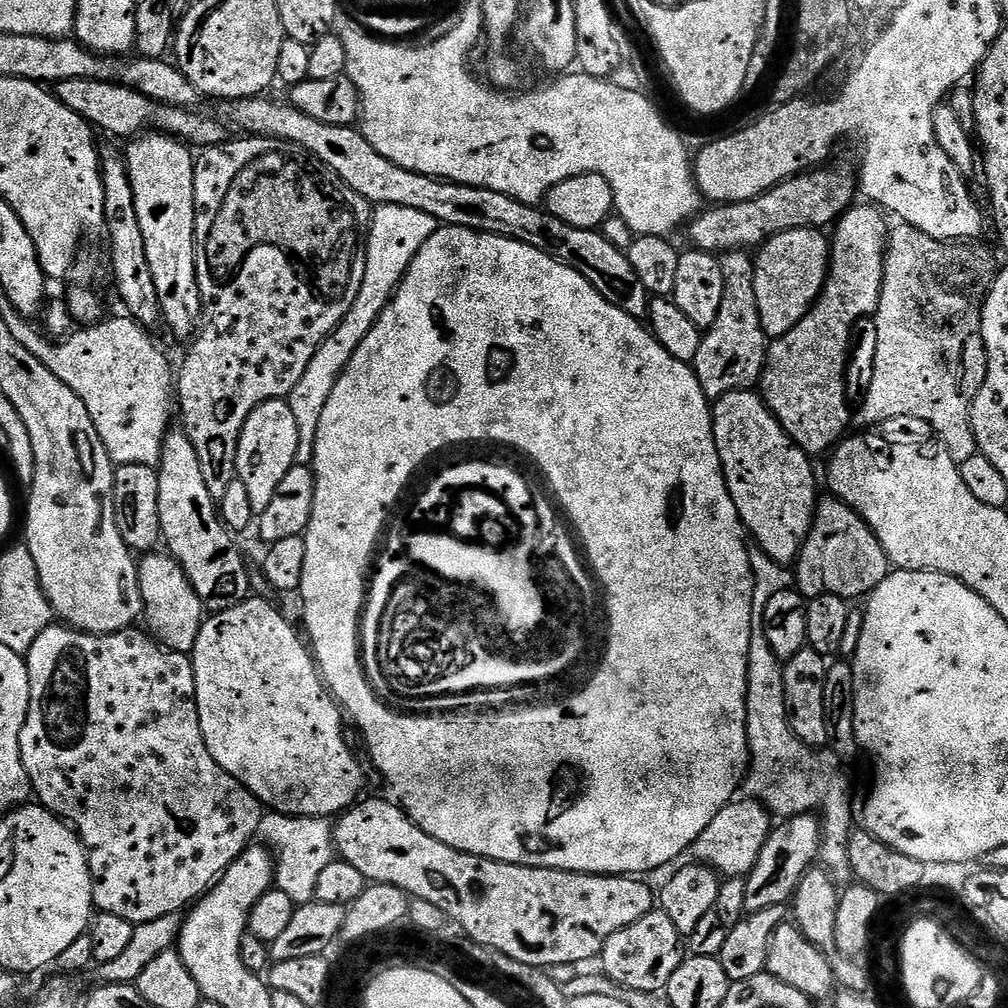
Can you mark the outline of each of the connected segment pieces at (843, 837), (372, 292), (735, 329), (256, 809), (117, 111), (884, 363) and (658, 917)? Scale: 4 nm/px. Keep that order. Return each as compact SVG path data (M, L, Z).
M759 546L749 547L748 557L750 558L750 570L752 571L752 581L754 582L754 594L752 595L752 637L750 638L750 654L748 655L748 689L746 690L746 714L748 715L748 759L750 761L748 770L746 773L746 788L748 784L747 795L749 797L759 800L761 803L767 805L767 807L780 818L791 818L794 816L806 816L809 814L819 813L819 808L825 812L825 816L822 816L822 843L820 846L819 859L822 861L823 867L826 869L829 876L837 882L848 882L853 879L852 867L850 866L850 858L848 857L848 840L852 836L854 831L854 825L852 825L852 800L848 797L848 784L844 781L844 776L827 760L823 755L823 751L809 748L807 744L803 744L799 738L792 733L790 726L788 725L788 719L786 718L786 694L784 693L784 664L774 654L774 650L770 650L770 642L766 642L766 634L764 633L764 611L766 606L770 602L770 598L774 598L774 594L779 592L789 591L794 584L794 576L791 571L785 565L774 562L774 558L770 558L770 554L766 554L760 549Z
M381 204L373 211L366 242L366 274L362 274L362 287L358 289L358 298L354 298L354 306L350 306L346 318L342 318L342 322L338 322L335 330L324 339L322 346L318 346L314 358L310 358L310 366L306 366L306 374L302 374L298 386L294 386L294 390L286 398L290 411L294 413L294 422L298 422L296 463L313 463L318 422L322 422L322 410L326 410L326 402L334 391L338 378L346 370L350 358L354 358L358 346L362 346L366 334L370 334L370 330L391 302L410 262L414 262L418 250L422 250L425 242L436 233L437 227L438 221L430 218L430 214L423 210L414 210L414 206Z
M747 251L723 253L719 257L722 270L722 306L718 318L704 332L702 346L698 346L698 358L691 369L696 373L709 401L715 402L722 394L752 390L760 383L764 364L768 361L770 337L762 330L762 318L758 314L758 297L754 294L756 261Z
M53 622L46 630L42 630L42 634L34 638L34 646L30 646L26 657L30 678L30 710L26 714L26 722L20 735L22 766L28 775L31 791L40 799L37 801L43 807L76 829L85 848L88 849L93 905L100 912L118 914L118 918L126 918L126 922L134 926L150 922L154 918L162 918L166 914L180 912L198 901L257 839L259 824L266 813L259 798L230 774L226 774L226 770L222 770L222 766L214 762L210 750L206 750L198 718L191 655L186 652L171 652L169 648L153 639L147 631L139 632L138 629L139 627L133 626L120 632L89 634L78 632L60 622Z
M72 78L55 85L54 95L62 102L62 106L74 110L74 114L87 120L93 129L100 131L101 128L112 136L132 138L153 128L182 141L187 141L188 136L192 136L191 143L200 144L199 146L222 144L230 136L229 129L219 119L207 120L204 116L192 116L196 114L190 114L187 108L171 108L168 104L158 104L155 100L138 94L133 88L121 84Z
M903 222L891 229L888 249L884 251L884 285L874 317L876 353L872 356L872 381L864 405L854 412L855 427L860 427L857 429L871 429L871 424L883 420L925 420L940 435L939 443L950 450L950 458L956 464L978 454L972 433L972 403L978 390L982 390L982 382L986 382L988 369L980 312L998 271L991 250L982 245L930 238L930 234L922 234L922 230Z
M653 910L644 917L638 918L634 926L626 926L626 930L618 930L618 934L610 934L602 946L598 957L598 964L602 972L612 979L618 986L630 990L663 993L667 989L674 970L684 961L685 945L678 926L670 922L663 910Z

